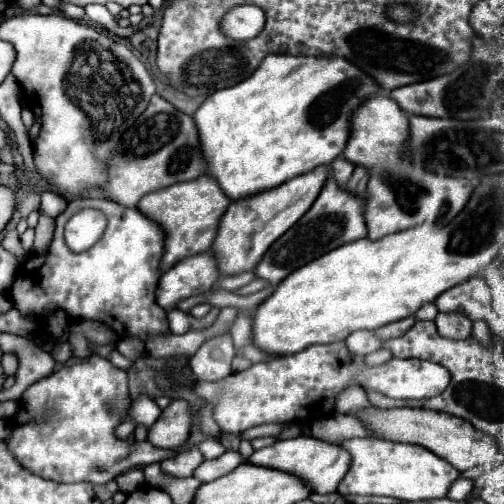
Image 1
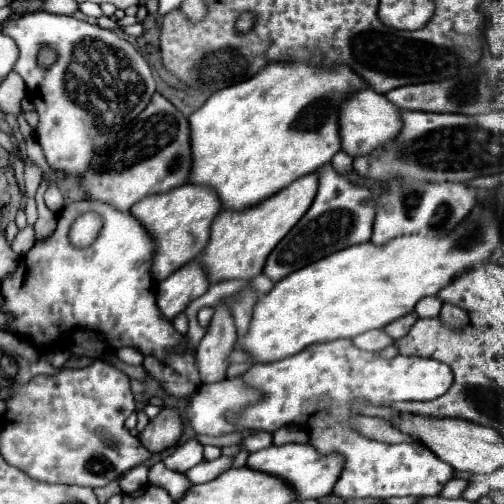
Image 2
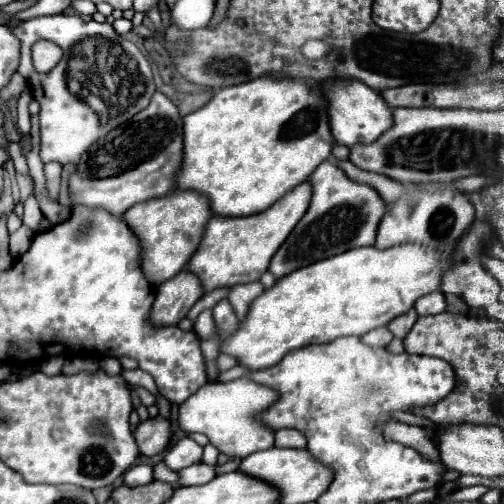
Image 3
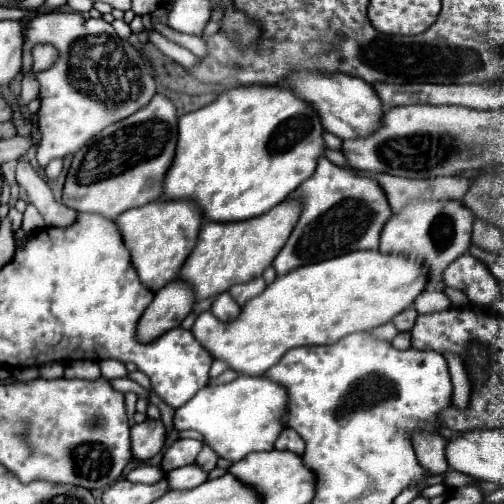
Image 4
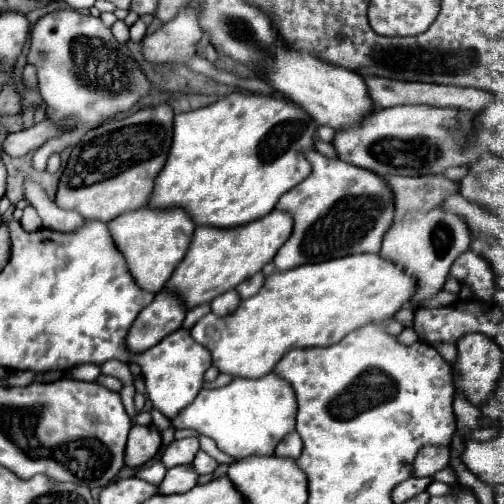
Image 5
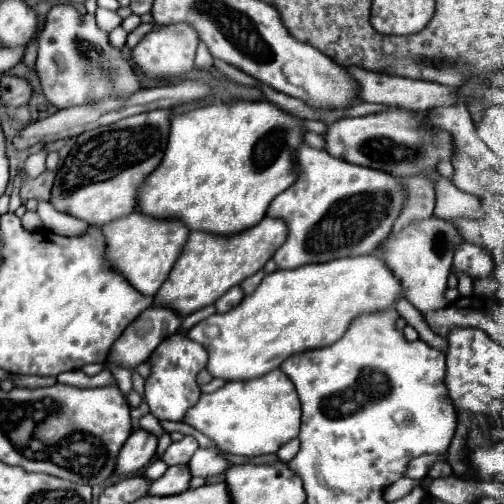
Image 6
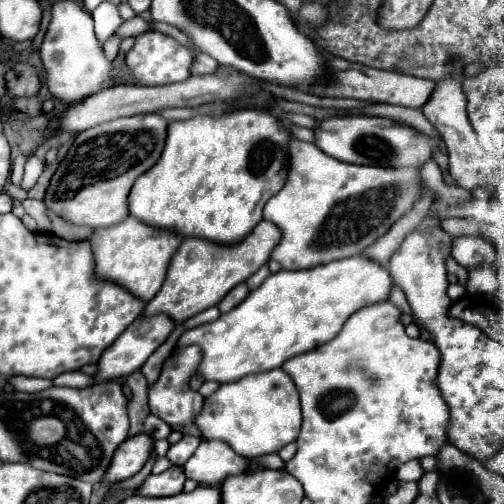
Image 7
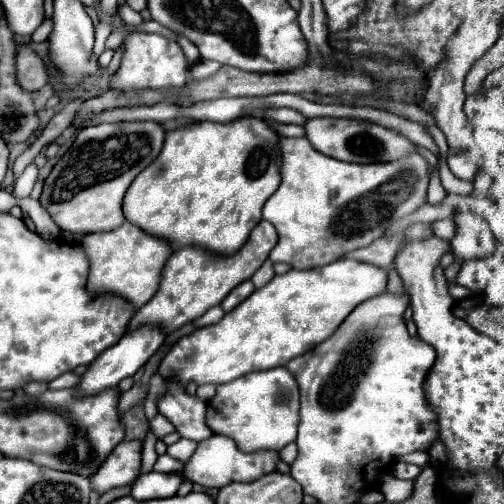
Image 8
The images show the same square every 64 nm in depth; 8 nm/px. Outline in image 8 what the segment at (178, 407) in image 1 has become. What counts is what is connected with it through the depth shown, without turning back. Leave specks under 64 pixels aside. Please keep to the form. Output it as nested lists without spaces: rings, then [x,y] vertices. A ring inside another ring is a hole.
[[[138,440],[120,442],[108,456],[108,462],[104,462],[96,472],[96,476],[90,478],[92,488],[104,494],[110,488],[130,484],[140,474],[140,462],[142,462],[142,442]]]

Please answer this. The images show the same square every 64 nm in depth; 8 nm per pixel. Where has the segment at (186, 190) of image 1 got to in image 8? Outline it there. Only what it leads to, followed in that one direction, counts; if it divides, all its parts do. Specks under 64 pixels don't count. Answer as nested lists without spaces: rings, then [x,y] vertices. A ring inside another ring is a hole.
[[[124,222],[120,228],[114,228],[110,232],[88,234],[82,240],[82,246],[86,248],[86,254],[90,258],[88,290],[92,294],[112,292],[124,296],[136,308],[144,306],[156,294],[162,278],[162,268],[172,254],[170,242],[146,234],[132,222]]]

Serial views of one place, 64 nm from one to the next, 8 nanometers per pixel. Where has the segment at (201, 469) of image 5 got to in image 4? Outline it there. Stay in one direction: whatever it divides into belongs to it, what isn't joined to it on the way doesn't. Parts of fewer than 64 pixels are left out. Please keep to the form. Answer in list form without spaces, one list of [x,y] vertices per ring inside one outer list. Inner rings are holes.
[[[204,444],[204,448],[202,448],[202,452],[198,454],[198,458],[196,458],[196,464],[200,466],[200,468],[208,468],[208,472],[216,466],[216,452],[212,450],[212,448],[208,448],[208,444]]]

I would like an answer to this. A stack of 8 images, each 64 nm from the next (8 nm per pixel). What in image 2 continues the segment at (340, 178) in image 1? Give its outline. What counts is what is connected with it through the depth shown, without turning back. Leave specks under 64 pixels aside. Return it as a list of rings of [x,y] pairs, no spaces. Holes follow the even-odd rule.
[[[340,150],[334,155],[331,163],[338,173],[346,175],[352,170],[353,158],[343,150]]]

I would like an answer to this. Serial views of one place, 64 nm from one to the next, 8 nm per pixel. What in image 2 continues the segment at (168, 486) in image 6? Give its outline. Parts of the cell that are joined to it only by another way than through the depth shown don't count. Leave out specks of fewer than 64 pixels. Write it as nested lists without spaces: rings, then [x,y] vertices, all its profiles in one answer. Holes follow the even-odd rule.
[[[220,456],[220,458],[212,460],[212,462],[206,462],[206,460],[204,460],[204,462],[196,464],[194,468],[190,468],[190,472],[186,472],[186,476],[188,476],[194,484],[210,482],[210,480],[218,478],[222,472],[230,470],[230,468],[232,468],[232,462],[234,462],[234,458],[230,458],[230,456]]]

